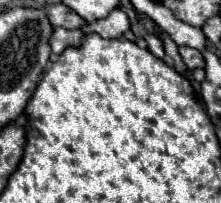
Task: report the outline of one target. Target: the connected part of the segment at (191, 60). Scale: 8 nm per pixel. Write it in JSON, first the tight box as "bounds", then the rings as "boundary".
{"bounds":[179,46,205,70],"boundary":[[[179,46],[179,54],[181,54],[181,58],[183,58],[183,62],[185,62],[185,66],[187,66],[189,70],[195,70],[195,68],[203,68],[203,66],[205,66],[205,60],[203,60],[201,52],[195,50],[195,48]]]}

